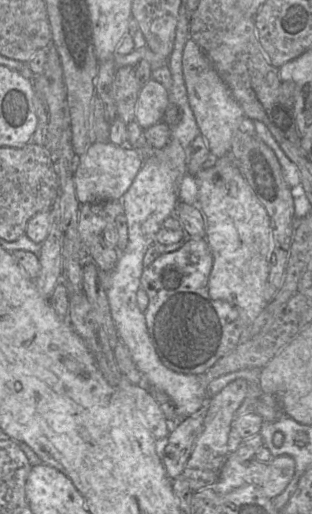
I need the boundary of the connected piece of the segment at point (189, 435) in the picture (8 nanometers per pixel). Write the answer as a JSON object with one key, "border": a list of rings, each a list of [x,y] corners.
{"border":[[[205,407],[175,424],[166,440],[161,458],[167,476],[174,480],[179,477],[194,449],[203,429]]]}

